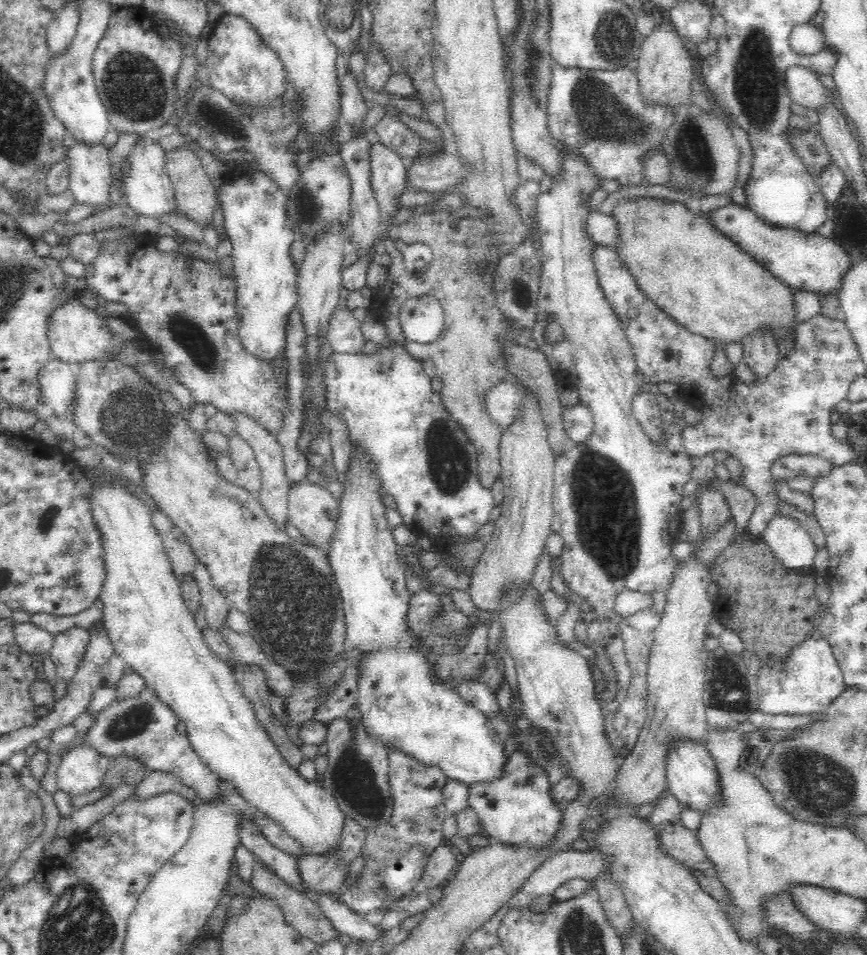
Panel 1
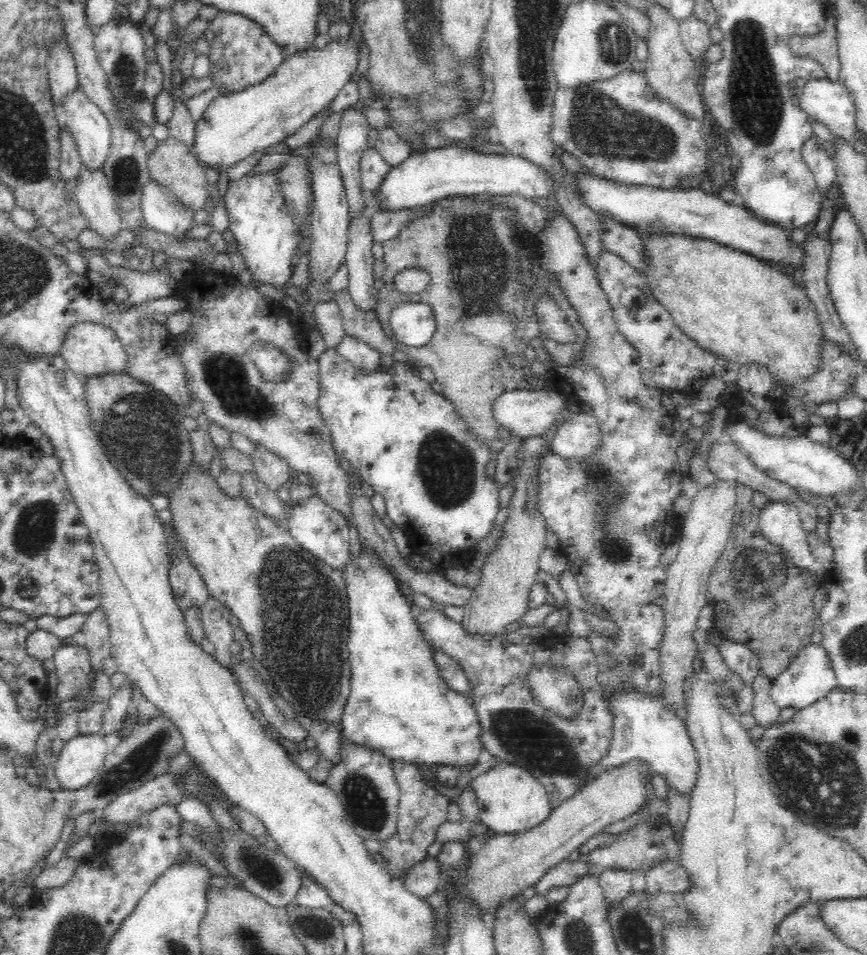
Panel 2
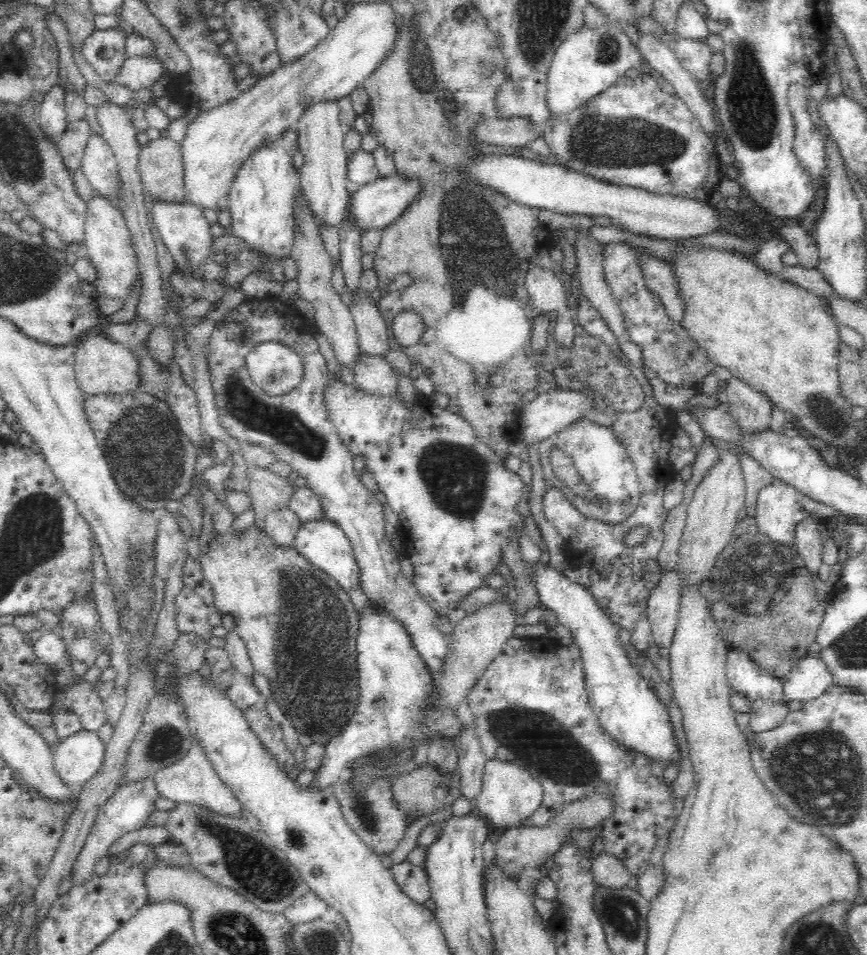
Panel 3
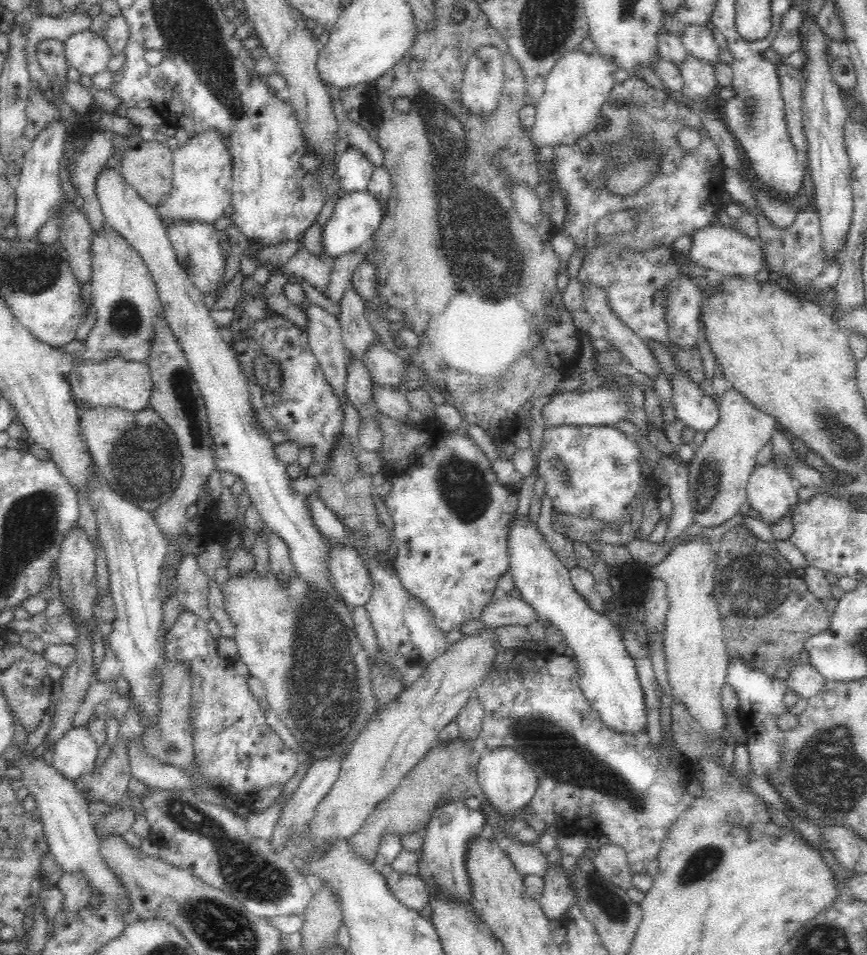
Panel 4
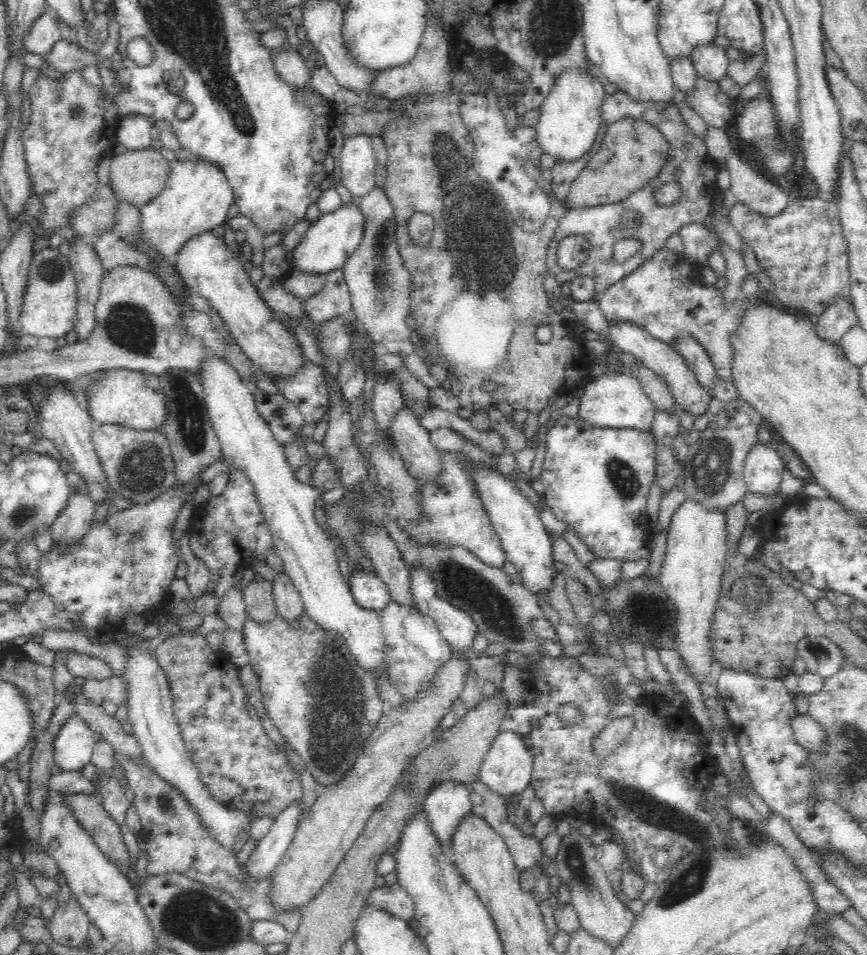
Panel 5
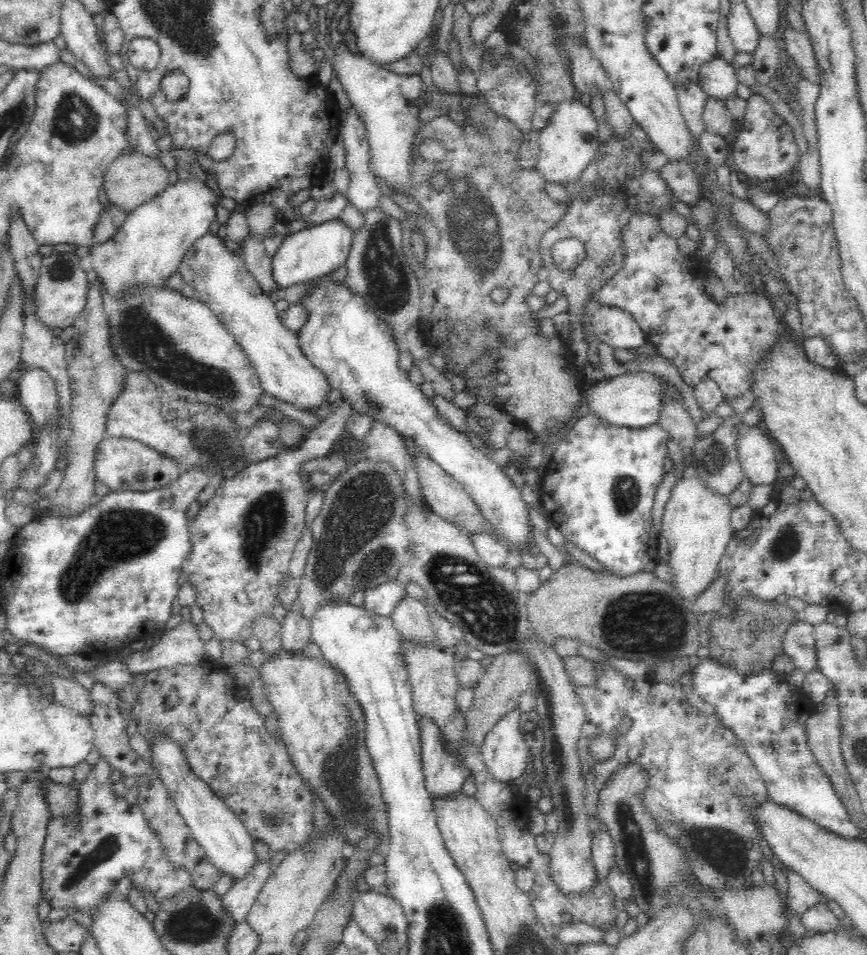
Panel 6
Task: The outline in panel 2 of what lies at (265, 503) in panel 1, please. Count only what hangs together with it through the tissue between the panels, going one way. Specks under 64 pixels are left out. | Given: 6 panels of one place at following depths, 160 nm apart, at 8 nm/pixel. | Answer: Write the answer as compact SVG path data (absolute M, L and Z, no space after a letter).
M254 444L251 464L258 478L262 479L272 492L278 492L288 482L288 461L265 448L263 444Z

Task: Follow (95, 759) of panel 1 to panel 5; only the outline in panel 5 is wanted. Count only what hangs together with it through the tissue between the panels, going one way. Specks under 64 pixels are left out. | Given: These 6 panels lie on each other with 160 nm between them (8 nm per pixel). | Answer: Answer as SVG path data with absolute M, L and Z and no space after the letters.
M72 716L54 742L54 763L62 771L81 771L90 765L95 745L94 732L80 716Z

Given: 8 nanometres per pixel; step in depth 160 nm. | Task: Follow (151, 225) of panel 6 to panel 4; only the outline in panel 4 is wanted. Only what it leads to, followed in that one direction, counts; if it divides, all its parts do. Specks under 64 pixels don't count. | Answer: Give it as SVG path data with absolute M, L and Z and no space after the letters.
M209 129L194 133L184 142L184 146L177 147L172 152L173 185L172 194L166 202L155 206L160 220L175 221L176 219L202 219L213 223L223 216L224 209L231 204L233 187L232 149L228 147L230 139L220 129Z

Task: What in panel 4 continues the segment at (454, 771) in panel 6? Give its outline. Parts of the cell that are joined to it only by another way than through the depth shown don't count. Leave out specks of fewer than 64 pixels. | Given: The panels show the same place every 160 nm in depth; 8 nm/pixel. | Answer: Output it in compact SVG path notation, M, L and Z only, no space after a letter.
M462 800L448 802L440 808L436 808L436 812L430 822L425 827L425 841L422 845L419 856L418 875L426 882L429 890L434 895L440 895L453 904L460 906L469 906L477 912L473 894L473 884L469 876L469 868L467 868L467 859L469 858L470 842L474 838L481 838L484 824L487 824L486 818L481 809L469 809Z

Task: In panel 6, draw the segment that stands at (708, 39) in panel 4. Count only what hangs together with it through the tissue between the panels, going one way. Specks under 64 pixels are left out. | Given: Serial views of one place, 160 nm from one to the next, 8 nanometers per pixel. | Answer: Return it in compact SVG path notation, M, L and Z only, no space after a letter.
M720 56L710 57L702 63L698 81L707 95L724 100L737 90L735 66Z

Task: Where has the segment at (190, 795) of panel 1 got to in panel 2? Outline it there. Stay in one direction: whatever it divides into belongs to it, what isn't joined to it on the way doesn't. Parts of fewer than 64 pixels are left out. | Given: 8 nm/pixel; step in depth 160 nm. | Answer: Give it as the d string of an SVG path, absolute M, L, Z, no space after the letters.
M166 772L114 798L104 808L102 816L112 824L127 823L162 803L176 805L182 800L184 800L184 792L172 779L172 775Z

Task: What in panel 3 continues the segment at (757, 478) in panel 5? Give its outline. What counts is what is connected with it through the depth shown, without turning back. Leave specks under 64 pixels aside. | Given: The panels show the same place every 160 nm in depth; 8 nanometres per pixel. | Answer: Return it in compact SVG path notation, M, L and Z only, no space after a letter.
M774 480L774 484L762 488L757 498L757 512L755 520L757 521L757 527L760 532L763 532L770 540L779 542L789 546L791 549L796 547L796 526L806 518L807 515L815 515L818 519L830 519L831 517L844 518L845 515L838 510L832 508L832 506L826 506L821 502L812 500L804 493L798 492L793 486L780 481Z

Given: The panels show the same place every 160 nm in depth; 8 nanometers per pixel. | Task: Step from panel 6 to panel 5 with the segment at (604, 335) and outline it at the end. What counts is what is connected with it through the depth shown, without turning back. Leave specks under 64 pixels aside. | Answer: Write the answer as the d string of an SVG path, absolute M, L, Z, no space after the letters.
M631 322L610 324L610 335L612 335L612 341L622 349L622 352L634 355L644 362L646 367L650 367L653 372L661 376L666 382L672 398L674 398L677 409L680 408L680 410L688 412L694 418L700 418L704 414L710 415L710 400L713 399L711 393L698 382L694 372L690 370L689 366L686 366L684 357L679 352L676 352L670 344L651 337L641 326L636 326Z

